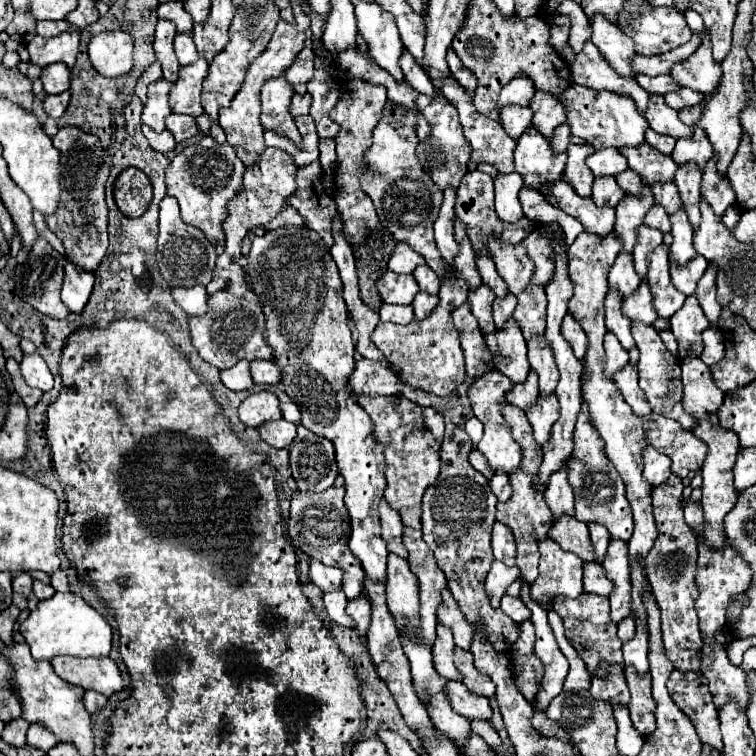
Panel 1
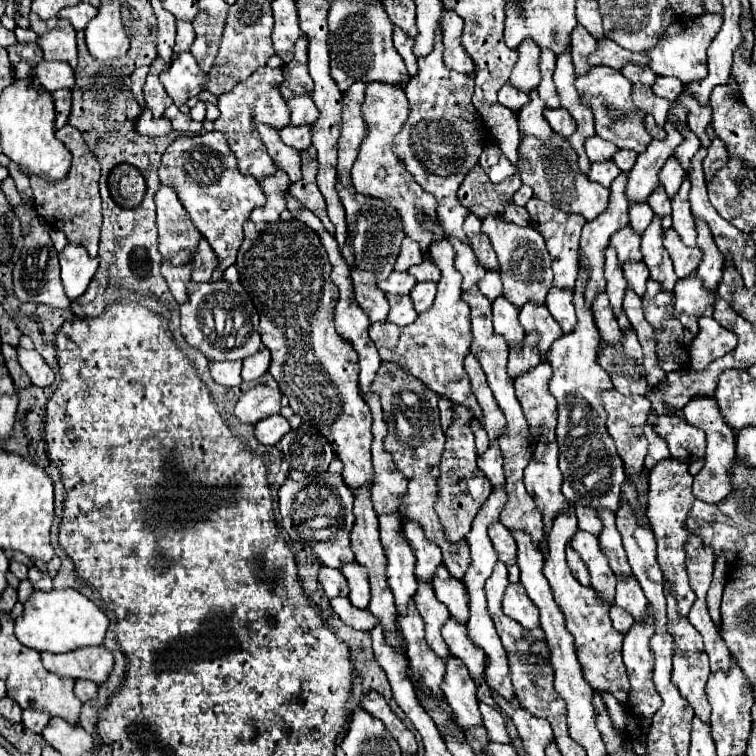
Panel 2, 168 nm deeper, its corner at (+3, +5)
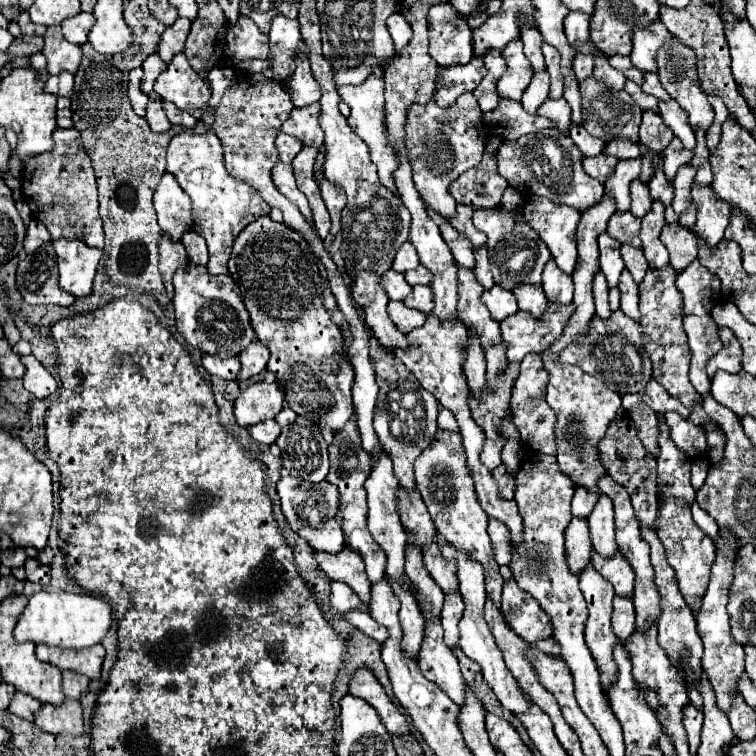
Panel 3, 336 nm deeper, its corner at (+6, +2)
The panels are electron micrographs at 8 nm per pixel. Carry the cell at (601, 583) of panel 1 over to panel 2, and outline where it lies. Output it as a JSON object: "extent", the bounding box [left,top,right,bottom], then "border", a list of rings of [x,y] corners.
{"extent":[566,544,590,586],"border":[[[568,544],[568,548],[566,548],[566,560],[568,560],[568,566],[570,566],[574,578],[576,578],[580,584],[590,586],[590,584],[588,584],[588,568],[586,568],[586,564],[580,560],[580,554],[578,554],[570,544]]]}

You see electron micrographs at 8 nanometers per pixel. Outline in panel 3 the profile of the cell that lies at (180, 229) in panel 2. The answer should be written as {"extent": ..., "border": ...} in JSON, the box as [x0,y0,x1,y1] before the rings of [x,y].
{"extent":[153,173,193,241],"border":[[[165,173],[161,177],[161,183],[155,189],[153,195],[153,207],[157,211],[159,227],[169,239],[181,241],[183,233],[187,233],[193,225],[191,221],[191,199],[189,195],[179,187],[173,175]]]}

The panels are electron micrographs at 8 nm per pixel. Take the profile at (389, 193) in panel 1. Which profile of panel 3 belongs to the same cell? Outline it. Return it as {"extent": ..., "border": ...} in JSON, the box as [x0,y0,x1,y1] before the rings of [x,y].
{"extent":[339,75,399,195],"border":[[[369,75],[369,79],[361,85],[345,85],[339,91],[341,99],[351,107],[351,115],[347,119],[347,123],[351,125],[353,133],[359,135],[367,145],[369,145],[369,155],[371,155],[371,161],[377,165],[377,171],[379,171],[379,181],[383,187],[387,187],[389,191],[395,191],[397,195],[397,189],[395,189],[395,183],[393,183],[393,173],[395,169],[399,167],[399,157],[397,153],[393,151],[393,147],[389,145],[389,139],[387,139],[387,127],[385,127],[385,111],[383,111],[383,81],[381,77],[377,75]]]}

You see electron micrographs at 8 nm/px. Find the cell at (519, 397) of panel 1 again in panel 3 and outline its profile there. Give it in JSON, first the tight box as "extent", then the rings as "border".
{"extent":[501,305,573,363],"border":[[[551,305],[543,319],[535,319],[525,311],[517,311],[505,323],[501,323],[501,335],[507,347],[507,361],[521,363],[529,353],[543,353],[565,329],[565,323],[573,315],[573,305]]]}

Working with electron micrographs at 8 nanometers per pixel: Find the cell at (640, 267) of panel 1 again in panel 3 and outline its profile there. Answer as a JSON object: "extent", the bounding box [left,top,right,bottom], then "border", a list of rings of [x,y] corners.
{"extent":[631,181,651,219],"border":[[[633,181],[631,183],[631,213],[637,219],[643,219],[649,213],[651,207],[651,197],[649,197],[649,189],[641,183],[641,181]]]}

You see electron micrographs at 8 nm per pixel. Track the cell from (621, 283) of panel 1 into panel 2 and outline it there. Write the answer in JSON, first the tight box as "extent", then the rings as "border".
{"extent":[610,226,642,264],"border":[[[624,226],[622,230],[614,232],[610,238],[612,246],[618,252],[618,260],[624,264],[626,260],[642,260],[642,252],[640,252],[640,236],[630,228]]]}

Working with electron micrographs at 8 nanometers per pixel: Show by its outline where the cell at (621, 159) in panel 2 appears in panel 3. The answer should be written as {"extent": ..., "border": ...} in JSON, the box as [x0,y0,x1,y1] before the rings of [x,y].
{"extent":[605,139,641,161],"border":[[[615,139],[615,141],[607,143],[605,153],[607,153],[607,155],[617,157],[619,161],[641,157],[641,151],[639,151],[639,147],[637,147],[635,143],[631,143],[631,141],[621,141],[621,139]]]}

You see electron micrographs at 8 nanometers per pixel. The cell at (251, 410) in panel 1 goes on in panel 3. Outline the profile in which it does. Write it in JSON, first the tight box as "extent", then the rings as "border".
{"extent":[235,383,283,427],"border":[[[253,383],[235,399],[235,417],[241,427],[251,427],[275,415],[283,407],[283,393],[277,383]]]}

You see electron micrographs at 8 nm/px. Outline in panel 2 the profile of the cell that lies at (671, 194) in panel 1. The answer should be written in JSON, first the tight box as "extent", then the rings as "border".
{"extent":[660,156,686,198],"border":[[[670,156],[664,164],[664,168],[660,170],[660,184],[666,188],[670,198],[678,192],[684,176],[686,176],[686,172],[684,172],[682,164],[676,160],[676,156]]]}

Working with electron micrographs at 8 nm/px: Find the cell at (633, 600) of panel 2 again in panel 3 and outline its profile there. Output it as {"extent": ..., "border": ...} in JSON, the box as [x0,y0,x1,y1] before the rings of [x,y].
{"extent":[591,551,633,597],"border":[[[593,551],[591,563],[607,581],[613,583],[615,595],[619,595],[619,597],[631,597],[633,595],[633,569],[629,567],[629,563],[625,561],[623,555],[603,559]]]}

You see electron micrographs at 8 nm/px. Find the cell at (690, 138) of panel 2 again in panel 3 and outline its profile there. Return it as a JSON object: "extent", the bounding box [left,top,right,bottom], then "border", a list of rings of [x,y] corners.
{"extent":[659,101,695,151],"border":[[[661,101],[659,103],[659,115],[661,115],[663,123],[675,133],[675,137],[681,139],[683,147],[693,151],[693,147],[695,147],[695,133],[691,129],[689,121],[687,121],[685,111],[675,101],[667,101],[667,103]]]}

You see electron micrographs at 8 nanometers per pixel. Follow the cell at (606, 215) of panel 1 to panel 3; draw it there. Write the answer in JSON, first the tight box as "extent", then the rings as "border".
{"extent":[497,129,603,213],"border":[[[557,129],[523,135],[513,143],[503,143],[497,151],[499,175],[505,177],[507,183],[521,191],[527,199],[547,197],[557,205],[569,205],[583,213],[587,207],[593,207],[603,199],[603,185],[583,171],[581,159],[583,155],[575,143]]]}

